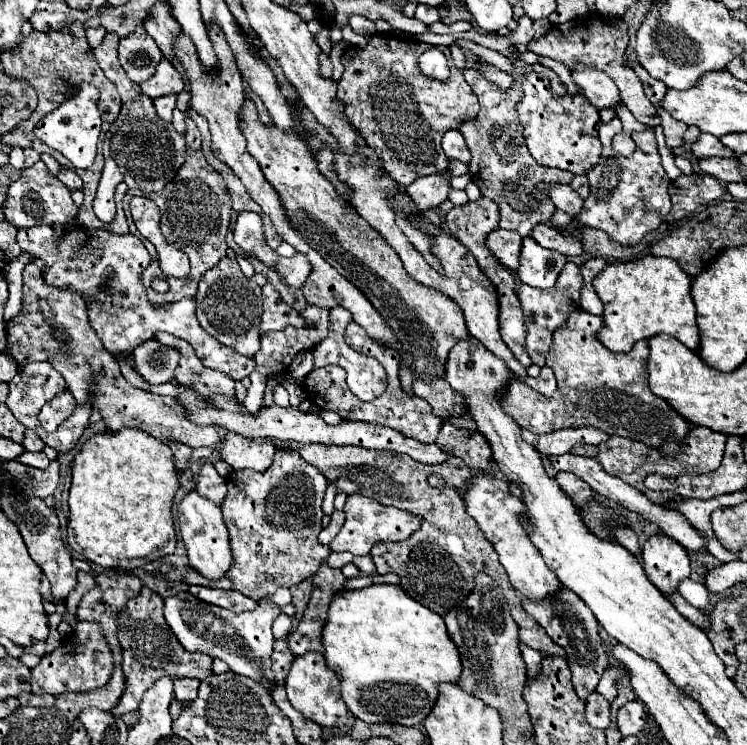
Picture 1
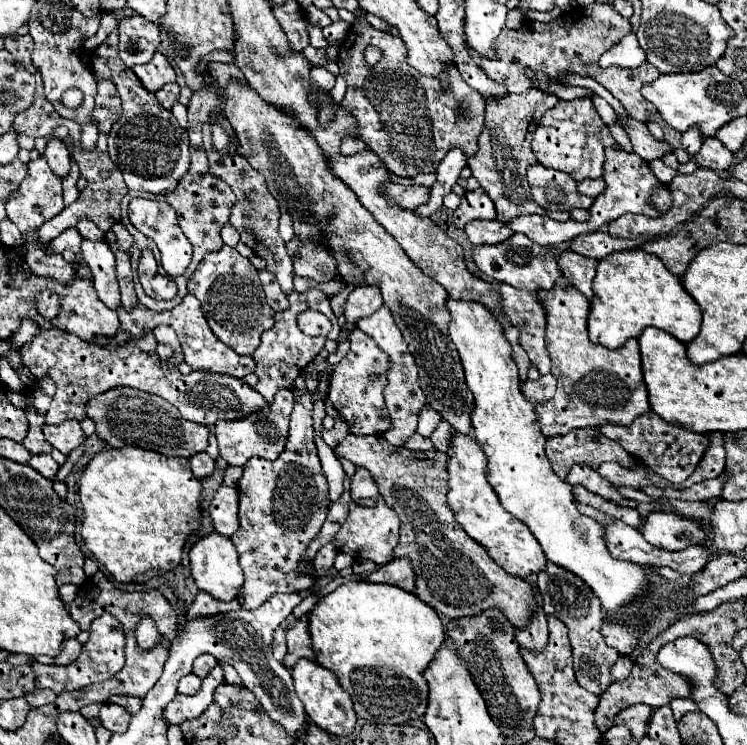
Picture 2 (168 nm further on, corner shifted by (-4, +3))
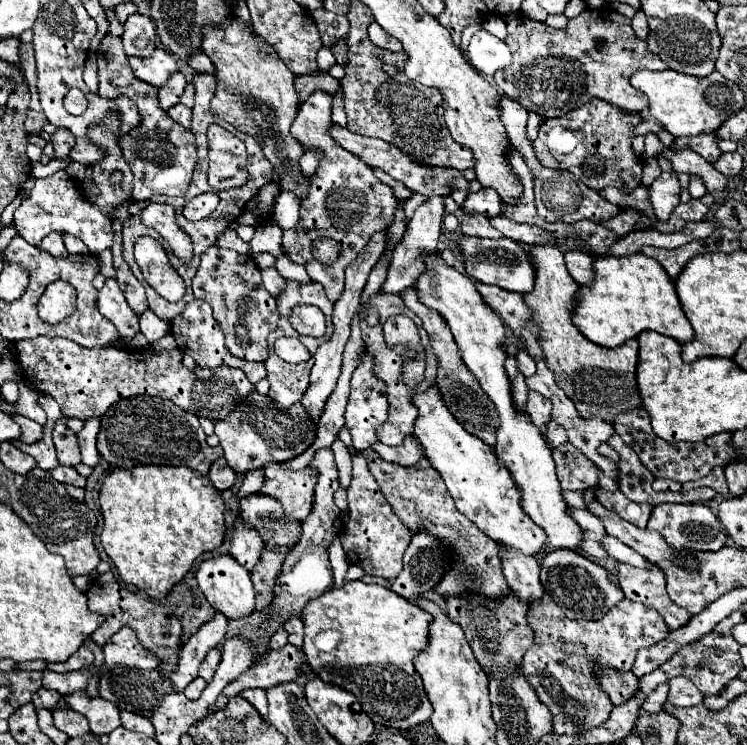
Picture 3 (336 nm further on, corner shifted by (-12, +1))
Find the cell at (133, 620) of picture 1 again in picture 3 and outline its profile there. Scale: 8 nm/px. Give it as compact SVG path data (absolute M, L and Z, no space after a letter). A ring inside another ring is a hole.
M210 649L208 655L206 655L206 659L204 659L200 665L198 675L202 677L206 683L210 683L212 677L214 677L214 671L216 671L216 667L218 667L218 663L220 663L220 649Z

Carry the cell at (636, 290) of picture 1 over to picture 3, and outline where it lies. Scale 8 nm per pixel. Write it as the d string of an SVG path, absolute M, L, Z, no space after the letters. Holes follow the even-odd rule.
M642 253L628 257L596 257L594 281L578 287L572 323L580 329L580 333L584 333L586 339L602 347L618 347L642 331L656 331L678 343L694 339L694 329L678 303L672 279L664 273L656 259Z

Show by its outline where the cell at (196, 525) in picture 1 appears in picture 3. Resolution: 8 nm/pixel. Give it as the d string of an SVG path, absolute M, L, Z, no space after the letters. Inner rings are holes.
M220 555L214 559L208 559L200 565L196 573L198 585L206 597L206 601L218 611L224 613L230 621L232 619L246 619L250 617L256 607L254 607L254 587L250 581L250 573L240 567L238 561L234 561L230 555Z

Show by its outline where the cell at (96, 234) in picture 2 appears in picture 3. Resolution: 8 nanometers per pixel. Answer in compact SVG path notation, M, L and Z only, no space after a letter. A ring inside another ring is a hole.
M58 171L56 175L36 179L30 195L22 201L22 205L14 213L14 227L18 235L22 235L30 245L38 245L50 231L70 233L82 239L90 253L96 255L112 245L110 219L82 195L80 187L66 171Z

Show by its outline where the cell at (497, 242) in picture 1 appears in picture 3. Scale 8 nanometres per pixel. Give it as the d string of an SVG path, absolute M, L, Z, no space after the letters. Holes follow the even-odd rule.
M462 213L460 217L460 229L464 235L478 235L478 237L490 237L490 239L500 239L502 233L496 231L488 217L484 215L468 215L468 213Z

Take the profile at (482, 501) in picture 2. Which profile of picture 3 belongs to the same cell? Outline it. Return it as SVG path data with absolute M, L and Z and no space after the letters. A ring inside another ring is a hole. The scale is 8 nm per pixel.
M430 385L424 393L412 395L412 405L418 409L412 437L418 441L430 465L444 479L456 509L496 543L502 543L508 549L518 549L524 555L538 555L546 545L546 533L520 509L520 491L512 477L508 477L508 469L496 461L494 449L458 425L446 409L436 385Z

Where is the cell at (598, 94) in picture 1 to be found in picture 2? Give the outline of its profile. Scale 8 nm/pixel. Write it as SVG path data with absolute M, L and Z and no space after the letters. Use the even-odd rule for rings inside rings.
M626 115L622 121L622 127L624 131L628 133L630 141L632 141L632 149L646 161L652 161L652 159L658 159L658 157L664 157L670 149L668 143L658 143L652 133L648 131L646 123L642 121L636 121L636 119L630 119L630 115Z

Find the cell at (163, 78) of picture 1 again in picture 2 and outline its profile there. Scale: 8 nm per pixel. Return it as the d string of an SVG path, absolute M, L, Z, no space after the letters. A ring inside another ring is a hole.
M156 51L156 55L152 57L150 63L136 65L132 71L138 75L138 79L144 83L144 87L152 93L156 93L166 83L176 81L176 73L174 73L172 65L168 63L168 59L160 51Z

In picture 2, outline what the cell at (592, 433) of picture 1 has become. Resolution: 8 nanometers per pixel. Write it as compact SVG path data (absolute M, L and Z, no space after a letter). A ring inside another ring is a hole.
M646 413L646 415L638 417L628 427L608 423L608 425L598 427L598 429L604 437L618 441L630 455L640 457L650 469L654 469L658 475L662 475L664 479L668 479L672 483L682 483L692 475L694 467L702 459L704 449L708 445L706 435L688 431L686 427L680 427L676 423L672 423L672 425L664 423L664 419L660 419L656 413Z

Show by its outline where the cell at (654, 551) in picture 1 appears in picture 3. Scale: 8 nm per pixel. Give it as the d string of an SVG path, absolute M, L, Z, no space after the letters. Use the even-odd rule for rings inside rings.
M686 503L686 505L656 505L652 507L648 529L658 531L668 545L674 545L676 549L696 549L696 551L718 551L726 545L726 531L718 517L712 513L710 507L702 503Z

